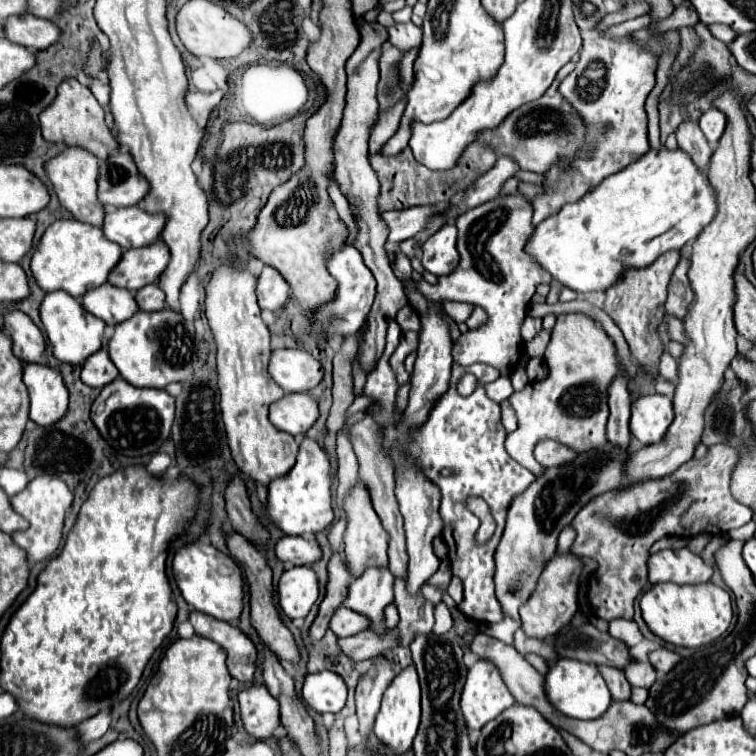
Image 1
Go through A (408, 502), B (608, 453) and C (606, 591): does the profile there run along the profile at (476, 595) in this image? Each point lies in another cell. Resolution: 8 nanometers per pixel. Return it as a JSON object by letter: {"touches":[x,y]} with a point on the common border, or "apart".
{"A":{"touches":[434,485]},"B":{"touches":[498,544]},"C":"apart"}

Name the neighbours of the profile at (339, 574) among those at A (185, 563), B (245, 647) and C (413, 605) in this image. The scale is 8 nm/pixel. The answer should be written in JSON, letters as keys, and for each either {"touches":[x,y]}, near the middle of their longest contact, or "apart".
{"A":"apart","B":"apart","C":"apart"}

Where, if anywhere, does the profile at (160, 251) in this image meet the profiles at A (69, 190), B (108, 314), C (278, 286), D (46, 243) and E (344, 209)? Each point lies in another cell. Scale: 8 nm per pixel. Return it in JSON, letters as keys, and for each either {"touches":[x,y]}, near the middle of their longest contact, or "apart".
{"A":"apart","B":{"touches":[120,287]},"C":"apart","D":{"touches":[114,266]},"E":"apart"}

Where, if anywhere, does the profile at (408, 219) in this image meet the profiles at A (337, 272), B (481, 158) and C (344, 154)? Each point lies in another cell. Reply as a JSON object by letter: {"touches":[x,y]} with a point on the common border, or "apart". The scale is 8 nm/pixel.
{"A":"apart","B":{"touches":[411,207]},"C":{"touches":[386,227]}}

